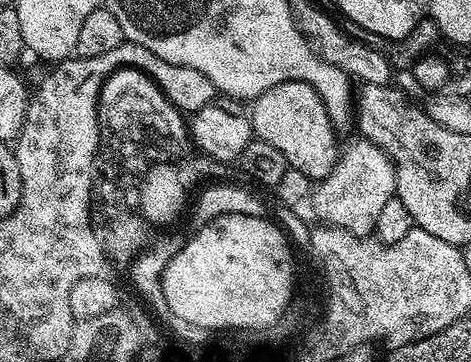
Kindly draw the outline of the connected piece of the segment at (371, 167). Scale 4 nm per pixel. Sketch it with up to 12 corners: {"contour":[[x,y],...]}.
{"contour":[[357,139],[312,190],[318,222],[368,238],[396,171]]}

